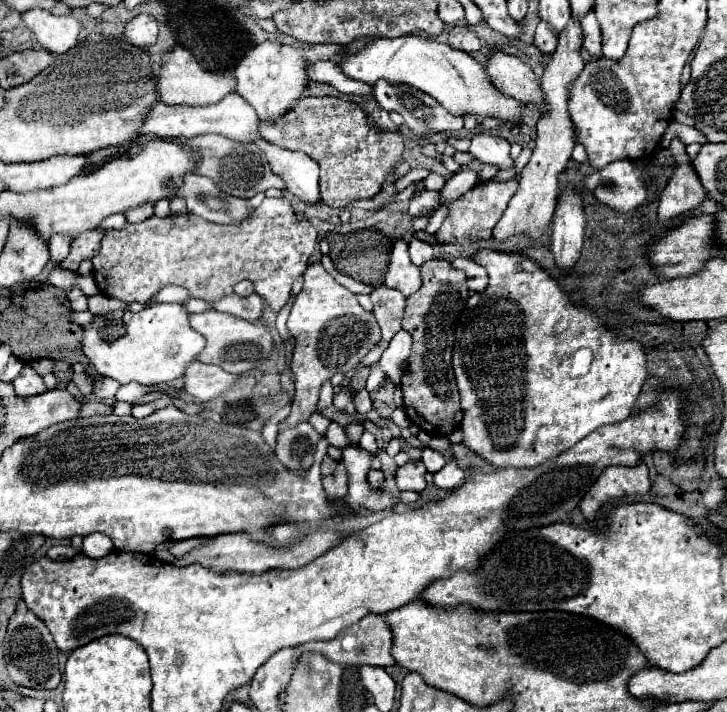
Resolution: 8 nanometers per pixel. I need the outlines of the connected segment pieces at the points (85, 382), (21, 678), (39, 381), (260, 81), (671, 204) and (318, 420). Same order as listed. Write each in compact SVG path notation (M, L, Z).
M73 374L71 380L77 384L77 388L81 390L83 396L89 396L89 394L91 394L91 390L93 390L93 380L91 380L87 374Z
M23 600L17 602L15 614L9 618L3 646L5 646L5 662L7 662L9 676L17 686L49 690L61 684L61 668L59 668L57 646L53 642L53 636L47 630L45 622L39 616L35 616Z
M29 364L23 366L21 374L13 380L13 386L15 386L15 392L19 396L35 396L35 394L43 394L45 392L43 378Z
M263 42L263 44L247 46L245 54L241 56L241 60L235 66L235 78L237 78L235 92L239 96L243 96L255 108L261 122L275 124L277 118L283 118L287 114L287 110L295 106L295 102L303 96L307 84L311 82L307 78L305 66L309 62L325 60L339 50L341 50L341 46L335 46L335 44L323 44L323 46L315 46L311 50L291 48L291 46L283 46L279 42Z
M673 140L669 150L677 160L677 168L659 200L657 212L661 222L669 222L681 214L687 214L707 198L693 166L689 164L689 158L685 154L685 144L681 144L679 140Z
M313 413L309 418L309 423L323 436L331 421L320 413Z

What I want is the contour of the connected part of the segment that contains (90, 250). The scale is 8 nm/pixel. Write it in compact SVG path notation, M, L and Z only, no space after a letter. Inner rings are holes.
M97 228L97 230L93 230L93 234L85 234L85 238L77 238L77 242L71 244L69 256L65 258L65 262L61 262L61 268L67 268L67 270L75 272L83 260L89 260L89 258L97 256L103 234L105 234L105 230Z

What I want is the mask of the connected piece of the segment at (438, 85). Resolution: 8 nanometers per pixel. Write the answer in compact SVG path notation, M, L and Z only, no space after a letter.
M403 34L397 38L375 38L363 50L345 54L339 64L341 72L353 80L375 86L379 80L387 80L389 84L407 84L413 86L437 102L441 102L455 116L475 116L475 118L497 118L501 126L505 124L521 124L523 112L527 106L503 94L493 80L483 72L483 66L469 56L467 52L455 50L449 44L439 42L427 34Z

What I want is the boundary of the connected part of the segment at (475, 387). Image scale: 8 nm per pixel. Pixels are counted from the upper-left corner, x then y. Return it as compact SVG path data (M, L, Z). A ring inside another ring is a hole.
M477 250L475 254L469 256L473 262L481 264L483 268L487 268L489 272L489 286L485 288L485 292L481 294L473 294L471 298L467 298L469 302L465 302L463 308L463 316L459 318L459 328L455 330L455 348L453 348L453 372L455 372L455 380L457 380L457 388L461 394L461 410L463 410L463 442L469 450L477 452L479 456L483 456L485 460L489 460L495 468L507 468L507 466L515 466L515 468L525 468L525 466L533 466L539 462L545 462L549 458L553 458L553 454L567 450L569 446L573 446L577 440L585 438L587 434L591 434L593 430L597 430L599 426L605 424L613 424L613 422L621 422L623 418L627 418L633 410L633 404L641 392L643 380L647 376L647 366L645 366L645 350L641 346L641 342L627 338L625 334L619 334L615 330L611 330L601 316L597 316L593 312L591 306L585 304L583 300L583 290L575 288L575 290L565 290L559 280L555 280L547 270L539 268L527 254L523 252L497 252L497 250ZM581 348L589 348L593 352L593 360L591 366L587 370L587 374L573 378L571 376L571 362L573 362L573 354Z

